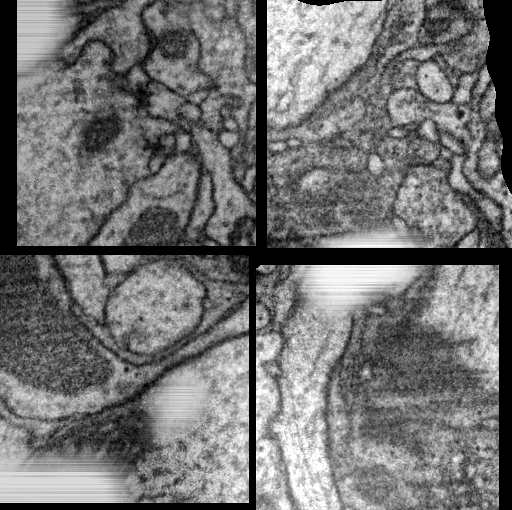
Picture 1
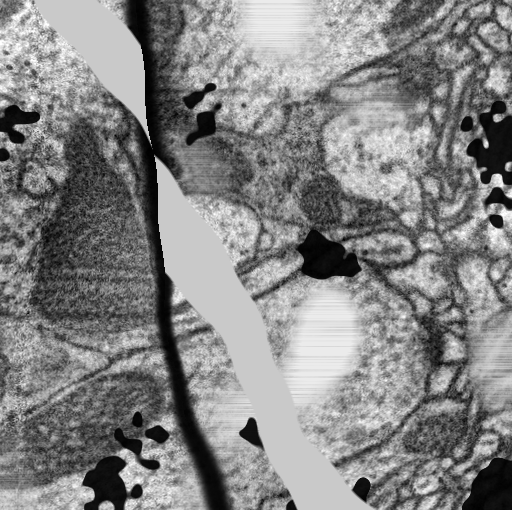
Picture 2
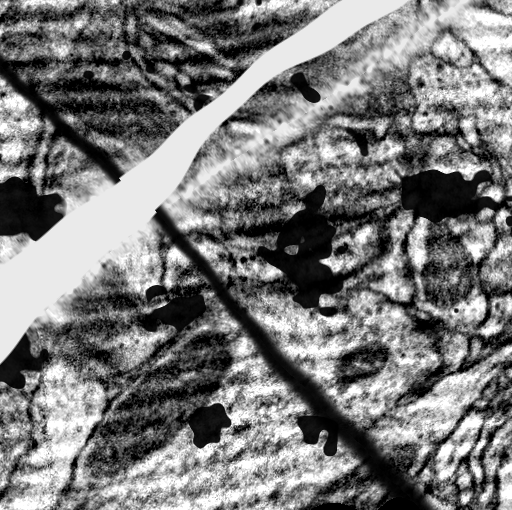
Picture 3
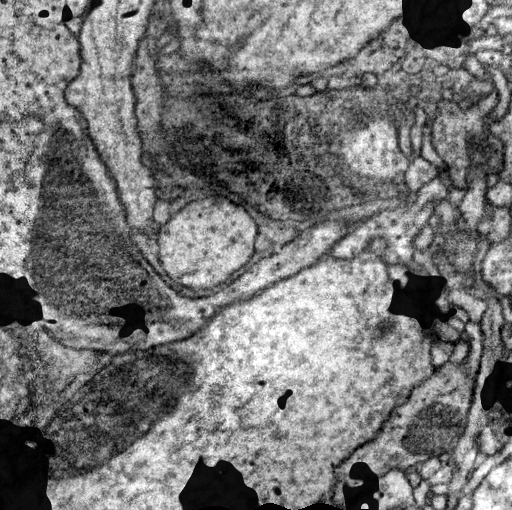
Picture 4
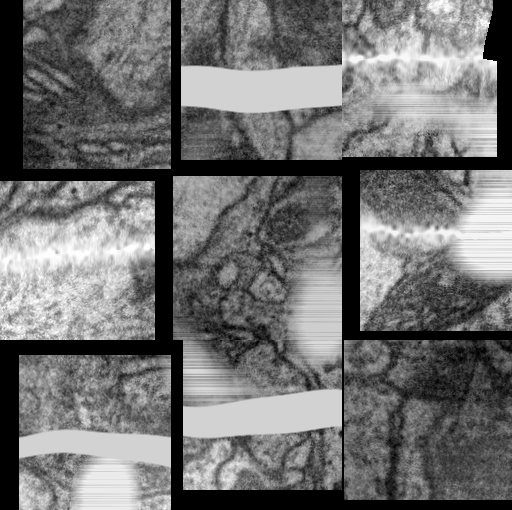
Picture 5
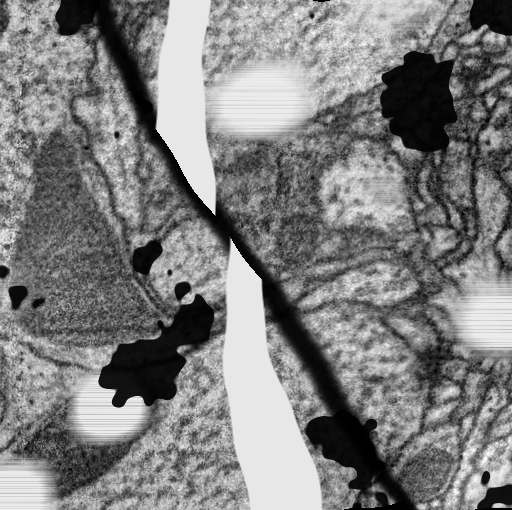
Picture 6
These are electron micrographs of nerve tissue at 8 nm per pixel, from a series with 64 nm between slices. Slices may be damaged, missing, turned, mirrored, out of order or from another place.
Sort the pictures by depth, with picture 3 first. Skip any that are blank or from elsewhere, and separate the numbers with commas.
3, 5, 1, 4, 6, 2

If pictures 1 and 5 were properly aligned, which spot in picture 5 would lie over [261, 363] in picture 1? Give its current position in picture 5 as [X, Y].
[377, 404]

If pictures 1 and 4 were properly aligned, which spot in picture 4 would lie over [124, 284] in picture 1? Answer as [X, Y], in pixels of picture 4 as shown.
[177, 218]

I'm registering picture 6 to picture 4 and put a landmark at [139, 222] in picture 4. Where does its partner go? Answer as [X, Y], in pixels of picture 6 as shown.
[129, 239]

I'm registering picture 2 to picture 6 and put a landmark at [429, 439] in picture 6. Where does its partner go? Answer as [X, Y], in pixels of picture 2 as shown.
[439, 399]

